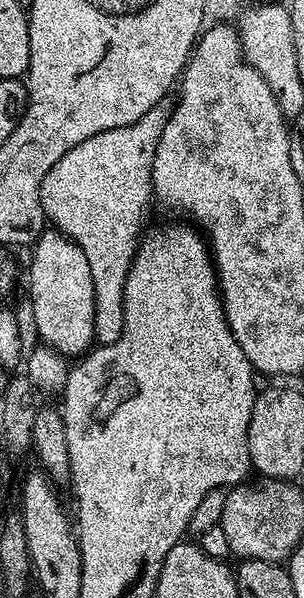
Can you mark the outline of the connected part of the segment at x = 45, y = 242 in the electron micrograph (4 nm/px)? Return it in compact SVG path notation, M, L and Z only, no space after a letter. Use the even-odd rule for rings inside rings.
M58 230L40 232L30 252L31 273L27 276L27 288L31 291L29 299L33 304L39 339L63 357L82 357L96 339L95 291L89 262L80 248Z

